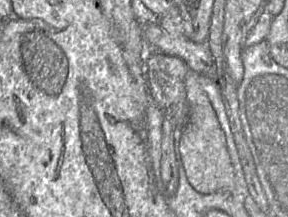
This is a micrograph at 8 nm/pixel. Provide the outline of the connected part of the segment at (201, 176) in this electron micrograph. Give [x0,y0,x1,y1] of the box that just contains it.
[179,71,235,194]

